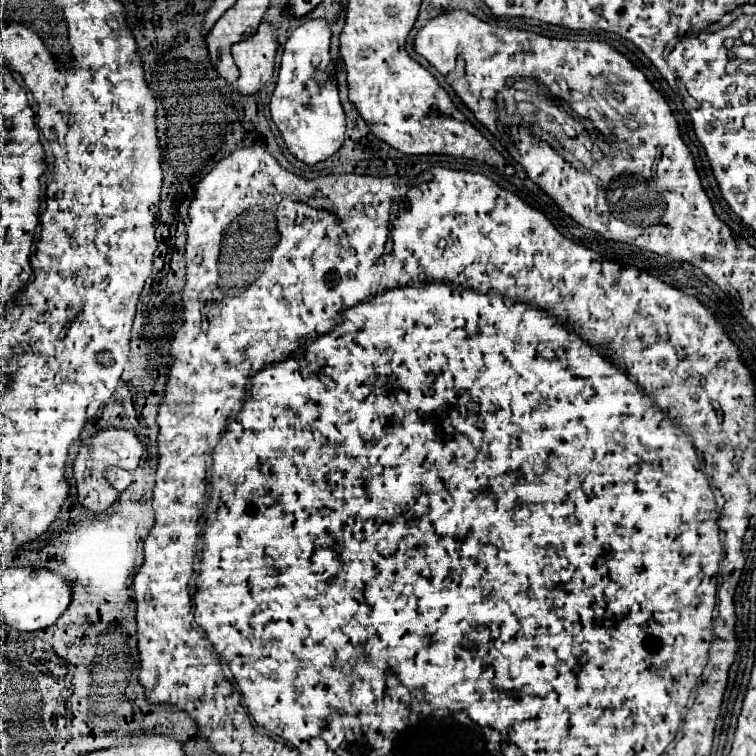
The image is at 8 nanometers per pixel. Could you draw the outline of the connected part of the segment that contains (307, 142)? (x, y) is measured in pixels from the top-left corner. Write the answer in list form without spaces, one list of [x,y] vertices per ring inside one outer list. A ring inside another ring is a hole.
[[[325,18],[307,20],[305,24],[301,24],[289,36],[289,40],[285,44],[277,86],[275,86],[275,92],[271,96],[271,118],[273,118],[275,126],[279,128],[289,152],[305,164],[317,164],[321,160],[327,160],[333,152],[337,152],[341,148],[343,138],[345,138],[345,114],[343,114],[343,108],[341,108],[341,102],[337,96],[335,64],[329,56],[329,42],[331,42],[331,28],[329,28],[329,22]],[[313,56],[321,58],[317,68],[311,62]]]

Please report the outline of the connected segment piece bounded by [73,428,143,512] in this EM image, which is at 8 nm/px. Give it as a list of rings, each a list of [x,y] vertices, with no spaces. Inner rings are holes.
[[[107,428],[95,434],[95,446],[81,446],[79,456],[75,458],[75,480],[77,480],[77,496],[79,502],[89,508],[91,512],[103,512],[107,510],[119,496],[119,492],[109,484],[105,472],[111,466],[119,466],[125,470],[135,470],[139,464],[139,458],[143,456],[143,444],[139,442],[139,438],[129,432],[129,430],[121,430],[121,428]]]

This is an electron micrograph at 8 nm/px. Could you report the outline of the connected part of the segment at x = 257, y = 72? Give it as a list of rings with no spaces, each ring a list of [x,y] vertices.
[[[261,22],[259,30],[243,42],[237,42],[233,46],[233,60],[241,72],[239,80],[237,80],[237,90],[241,94],[253,94],[257,92],[265,82],[269,82],[273,78],[273,60],[275,60],[275,52],[277,52],[277,32],[269,22]]]

